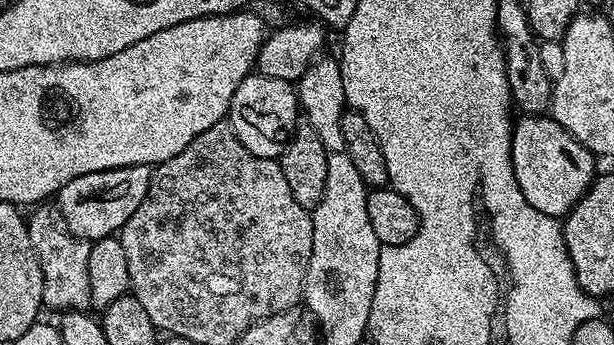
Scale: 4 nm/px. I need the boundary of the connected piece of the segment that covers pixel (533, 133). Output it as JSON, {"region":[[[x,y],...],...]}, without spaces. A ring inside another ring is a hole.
{"region":[[[524,115],[512,127],[512,166],[514,179],[518,179],[518,187],[522,187],[522,195],[526,195],[526,203],[534,207],[534,211],[542,211],[542,215],[550,215],[557,219],[567,217],[569,211],[582,199],[582,195],[590,188],[598,176],[597,158],[578,139],[574,139],[567,131],[553,121],[548,115]]]}

